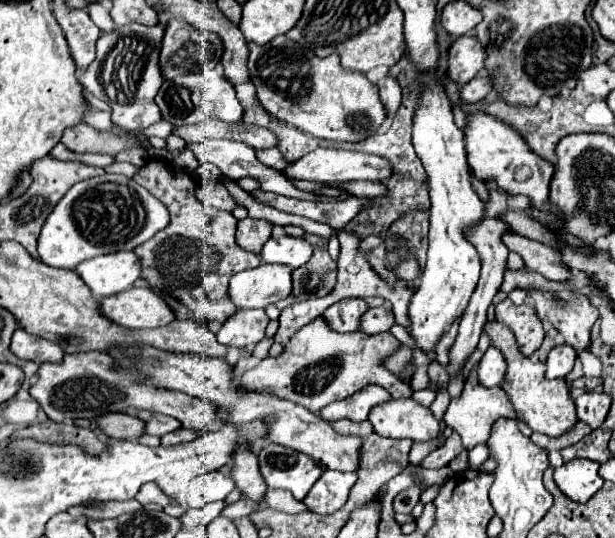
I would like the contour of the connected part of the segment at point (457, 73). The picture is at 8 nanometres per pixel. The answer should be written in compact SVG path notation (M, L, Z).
M464 34L450 46L448 76L458 84L466 84L484 68L484 62L484 46L478 42L474 34Z

